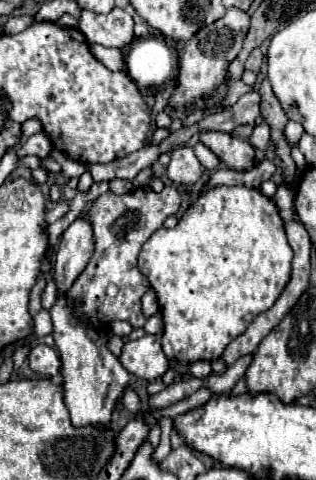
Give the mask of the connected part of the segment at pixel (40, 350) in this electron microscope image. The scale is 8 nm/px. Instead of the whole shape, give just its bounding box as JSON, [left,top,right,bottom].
[29,345,61,377]

